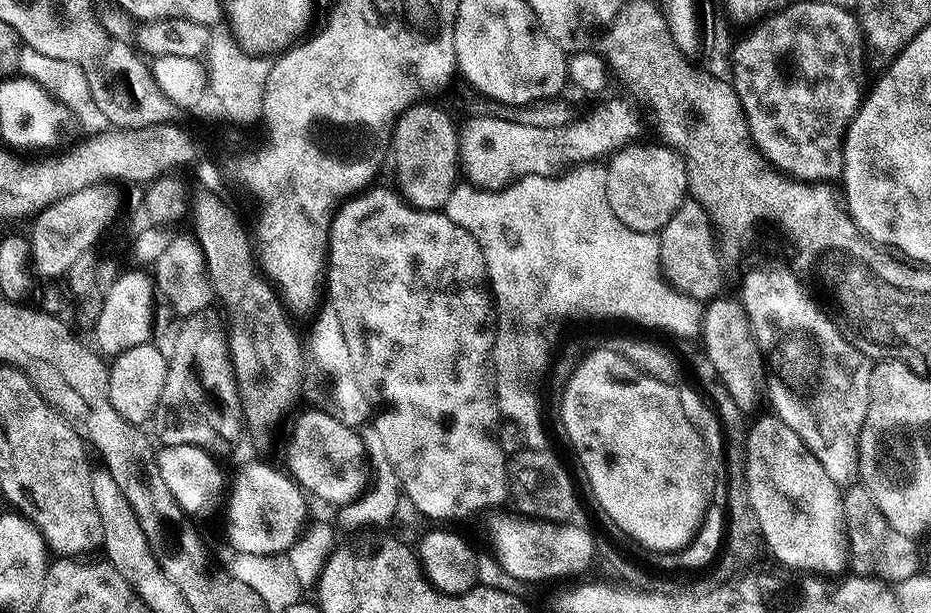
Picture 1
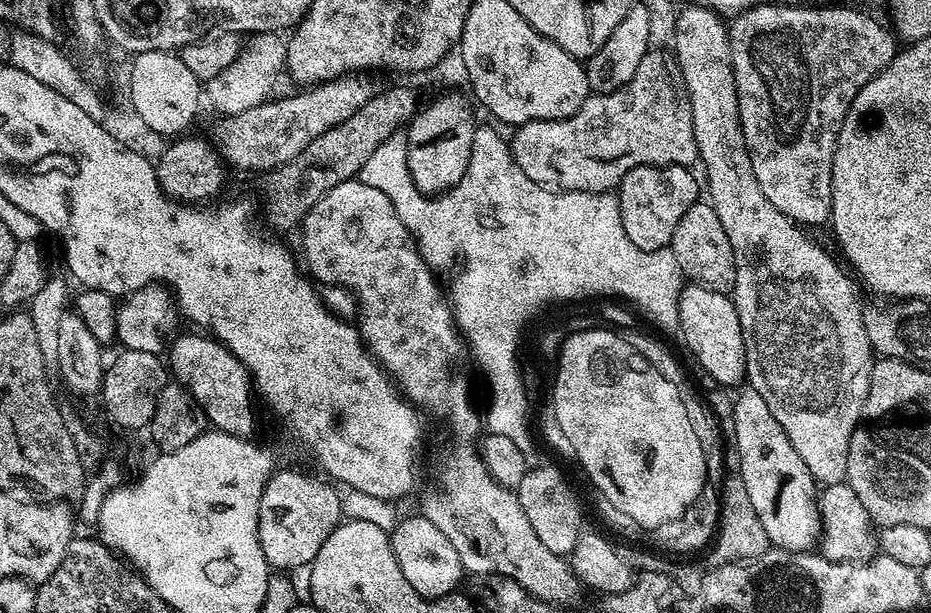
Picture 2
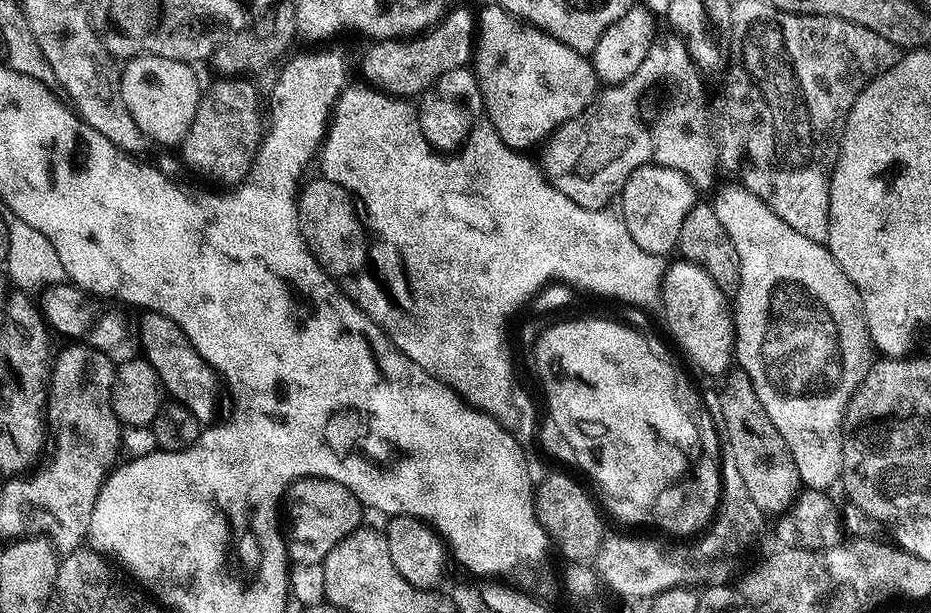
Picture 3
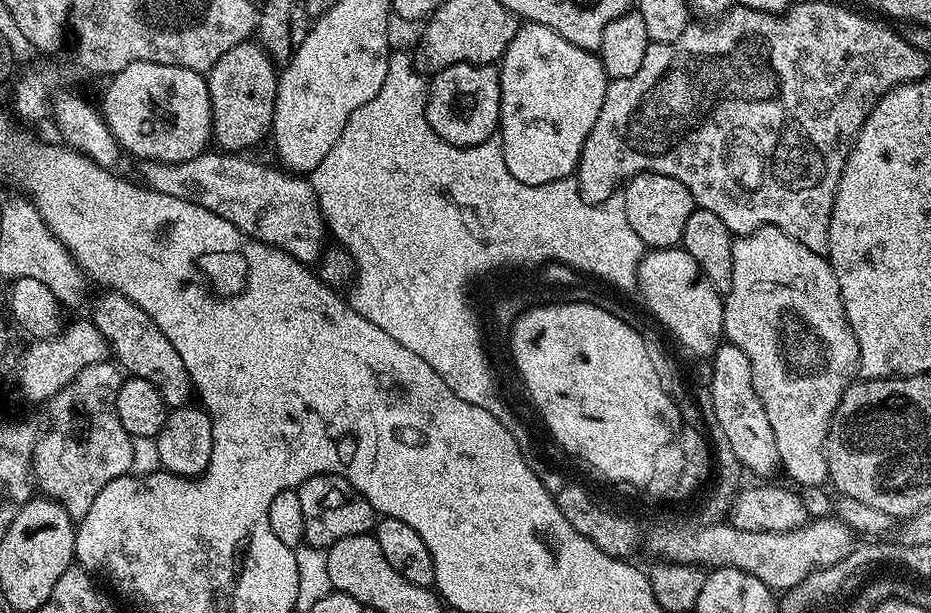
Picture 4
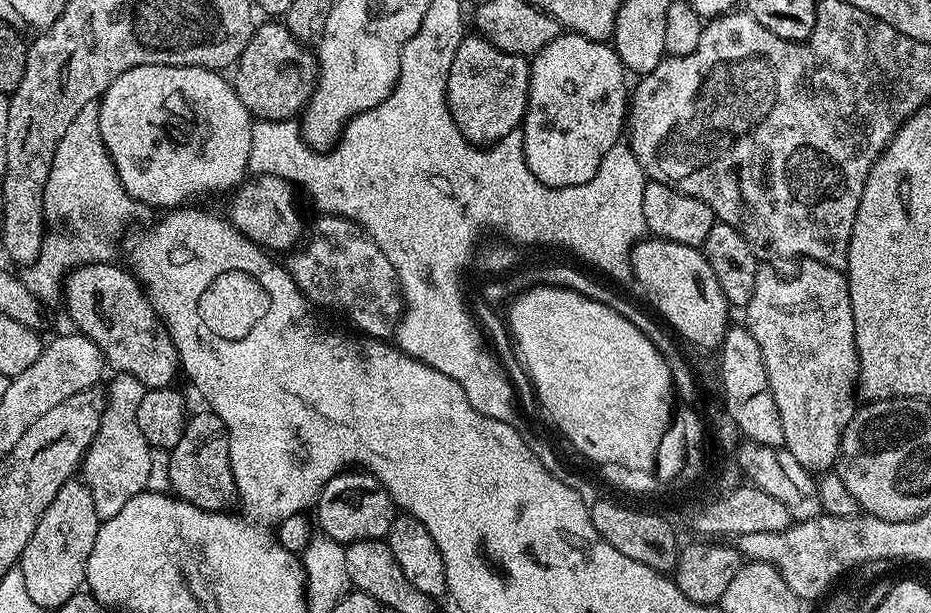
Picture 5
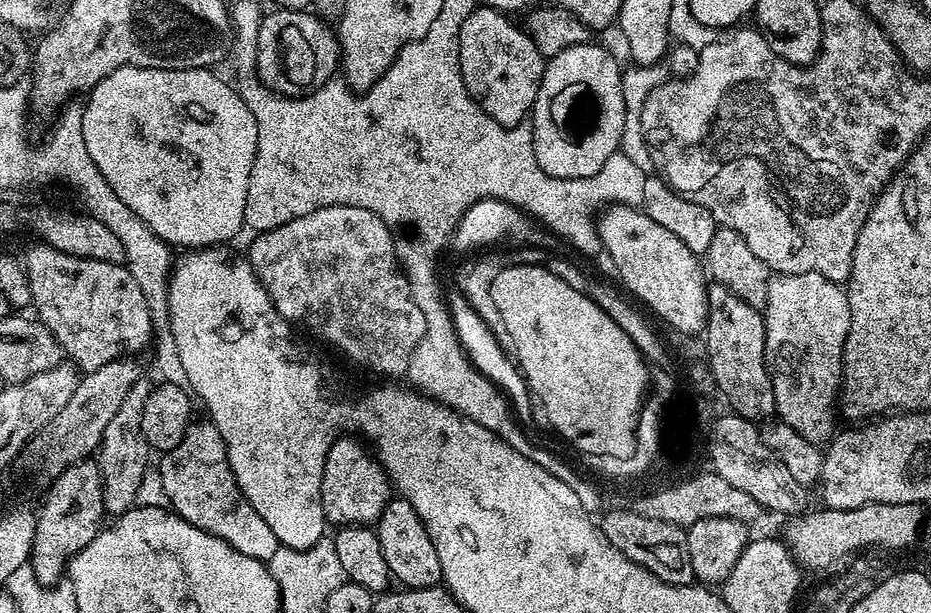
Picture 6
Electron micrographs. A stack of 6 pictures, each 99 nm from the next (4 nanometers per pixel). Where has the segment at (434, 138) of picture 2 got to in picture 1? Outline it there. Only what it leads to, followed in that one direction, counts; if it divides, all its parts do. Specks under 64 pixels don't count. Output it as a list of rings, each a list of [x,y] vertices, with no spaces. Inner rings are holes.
[[[432,104],[424,105],[420,116],[408,115],[401,115],[394,124],[392,164],[396,167],[395,187],[402,199],[414,208],[443,209],[458,184],[458,157],[462,143],[458,124]]]

